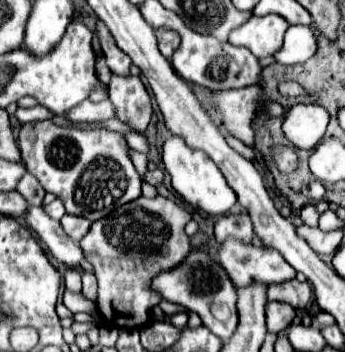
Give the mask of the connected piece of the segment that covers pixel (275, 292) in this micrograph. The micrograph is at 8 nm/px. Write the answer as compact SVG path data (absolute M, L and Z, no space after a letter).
M298 280L270 284L268 286L268 300L286 302L296 310L304 310L312 300L312 286L308 282L298 282Z

